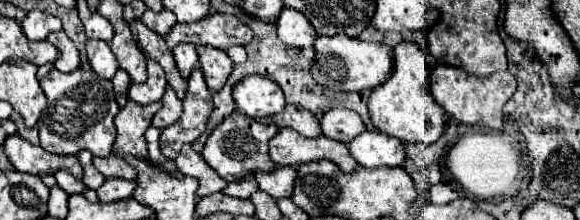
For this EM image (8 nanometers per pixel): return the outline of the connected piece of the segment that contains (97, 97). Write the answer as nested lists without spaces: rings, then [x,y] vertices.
[[[53,68],[47,76],[41,78],[41,88],[47,96],[47,108],[43,108],[39,122],[37,122],[41,148],[53,154],[77,154],[79,152],[79,160],[85,170],[83,182],[87,188],[97,190],[105,182],[105,176],[99,174],[99,170],[95,170],[95,166],[91,164],[91,158],[109,156],[111,146],[115,142],[113,118],[119,112],[111,80],[99,78],[91,68],[89,70],[77,68],[69,74]]]

